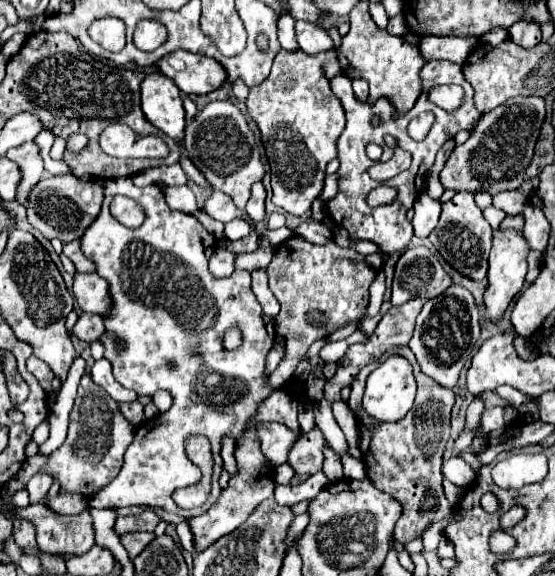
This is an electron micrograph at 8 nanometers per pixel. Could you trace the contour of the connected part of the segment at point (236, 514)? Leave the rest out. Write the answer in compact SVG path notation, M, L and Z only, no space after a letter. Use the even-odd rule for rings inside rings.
M247 431L239 441L237 441L237 449L235 449L235 459L239 465L239 475L229 479L229 487L221 491L221 497L217 499L217 503L203 515L189 519L189 527L195 535L195 549L203 551L207 549L211 543L215 543L219 537L231 533L233 529L237 529L251 513L253 509L265 501L273 497L273 467L269 467L267 459L261 455L259 451L259 441L255 439L253 431Z

